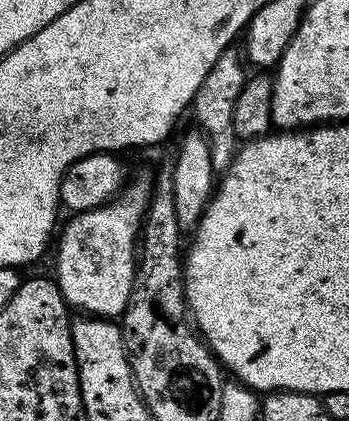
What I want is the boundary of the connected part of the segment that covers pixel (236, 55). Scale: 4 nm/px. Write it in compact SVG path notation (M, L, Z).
M230 49L223 52L219 61L215 61L211 69L207 69L207 77L203 77L203 85L199 85L199 93L195 93L191 104L191 115L193 111L197 118L196 126L209 146L211 165L217 173L225 172L237 155L239 140L231 121L235 117L235 101L239 101L239 93L243 93L247 78L245 67L247 68L247 63L240 50Z

